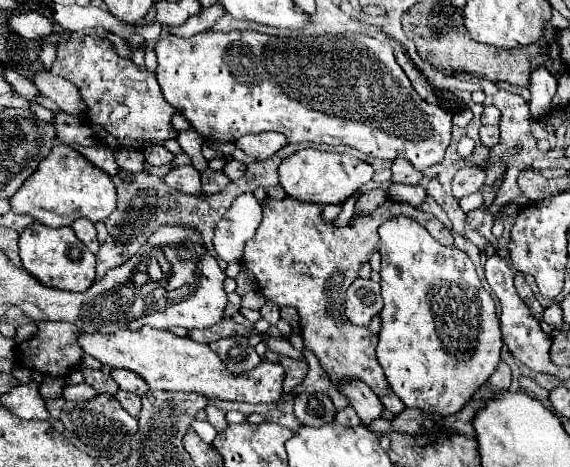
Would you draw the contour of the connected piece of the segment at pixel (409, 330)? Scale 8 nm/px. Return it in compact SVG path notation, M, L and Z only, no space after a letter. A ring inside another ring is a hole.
M398 215L394 219L388 219L386 223L382 223L382 227L378 229L378 235L380 235L380 241L378 241L378 253L382 257L380 261L380 287L382 287L382 299L384 299L384 307L380 311L380 319L382 319L382 327L380 327L380 333L378 333L378 347L376 347L376 355L378 355L378 361L386 373L386 379L392 387L392 391L396 393L396 397L400 397L400 401L406 405L406 407L414 407L414 409L420 409L420 411L428 411L428 413L436 413L436 415L452 415L456 411L460 411L464 407L464 403L472 397L472 393L482 385L486 383L486 379L494 373L494 369L498 367L500 363L500 351L502 351L502 335L500 335L500 319L496 315L496 305L494 305L494 299L490 297L490 293L484 289L480 277L476 275L476 269L470 261L470 257L456 249L456 247L444 247L440 245L438 241L434 241L434 237L422 227L418 225L414 219L410 217L404 217L404 215Z

